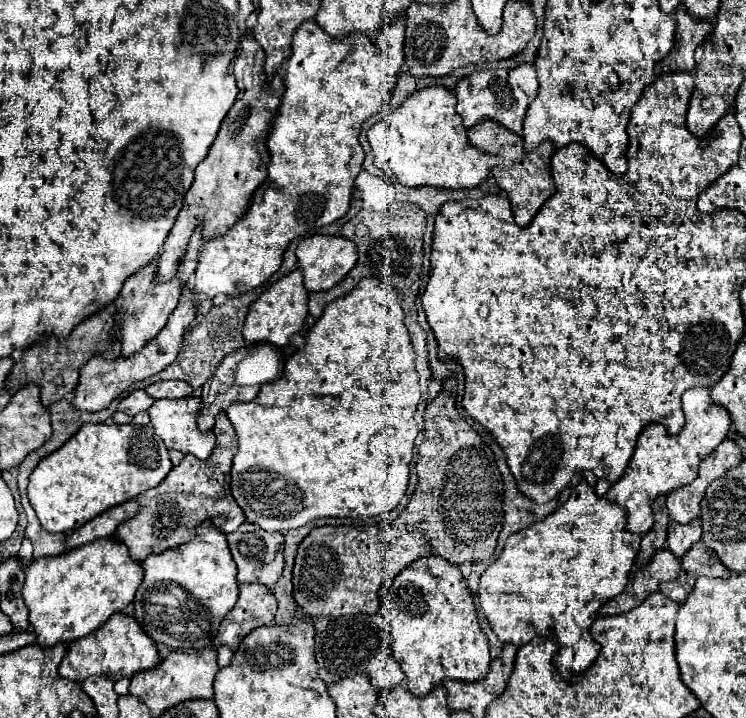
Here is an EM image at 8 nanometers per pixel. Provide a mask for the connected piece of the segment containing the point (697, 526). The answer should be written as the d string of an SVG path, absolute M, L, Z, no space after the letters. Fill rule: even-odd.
M694 518L688 524L670 522L670 526L668 526L668 540L666 540L668 550L676 558L682 558L690 550L690 546L700 540L700 534L702 534L702 522L700 522L700 518Z

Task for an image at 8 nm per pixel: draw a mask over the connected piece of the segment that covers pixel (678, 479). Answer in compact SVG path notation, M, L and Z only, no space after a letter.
M708 388L686 390L682 394L682 410L686 424L678 436L668 436L666 428L660 424L650 424L642 430L624 476L606 492L606 498L610 502L626 510L626 530L632 534L646 534L652 528L652 502L662 494L670 494L690 484L698 476L700 462L710 456L728 434L730 418L728 414L724 414L724 410L720 410L720 406L710 400Z

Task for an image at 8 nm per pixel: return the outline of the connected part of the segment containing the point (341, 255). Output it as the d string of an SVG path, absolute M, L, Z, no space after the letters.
M312 236L298 244L298 266L310 292L334 288L356 264L356 246L342 236Z

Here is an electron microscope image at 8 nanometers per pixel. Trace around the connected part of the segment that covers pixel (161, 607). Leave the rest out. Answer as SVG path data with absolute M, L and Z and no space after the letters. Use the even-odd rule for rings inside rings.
M204 522L192 542L158 556L152 554L142 568L144 580L134 596L134 618L144 632L154 642L188 654L210 646L222 618L238 600L238 570L232 562L226 536L212 528L210 522Z

